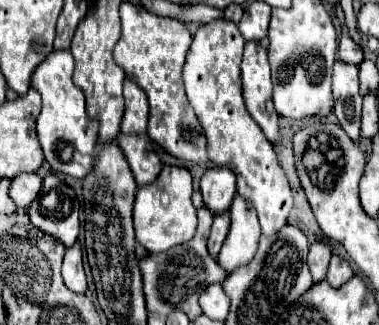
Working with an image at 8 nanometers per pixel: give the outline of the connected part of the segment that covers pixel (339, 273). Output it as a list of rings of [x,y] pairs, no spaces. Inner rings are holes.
[[[332,254],[330,260],[330,268],[328,268],[328,276],[326,280],[330,282],[332,288],[340,288],[344,282],[348,282],[354,276],[354,270],[350,266],[348,260],[344,260],[340,254]]]

